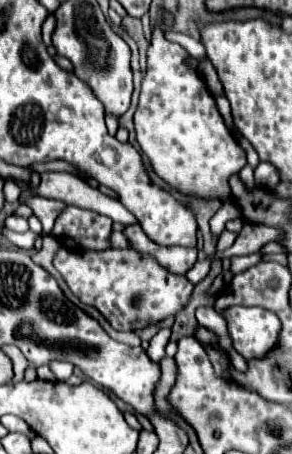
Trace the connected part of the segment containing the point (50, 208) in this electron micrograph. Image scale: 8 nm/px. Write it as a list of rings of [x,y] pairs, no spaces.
[[[34,196],[34,198],[26,198],[24,204],[28,208],[32,208],[34,216],[38,216],[38,220],[42,222],[42,236],[48,236],[52,226],[54,226],[54,220],[58,216],[58,212],[66,206],[64,202],[58,202],[58,200],[48,200],[48,198],[40,198],[40,196]]]

